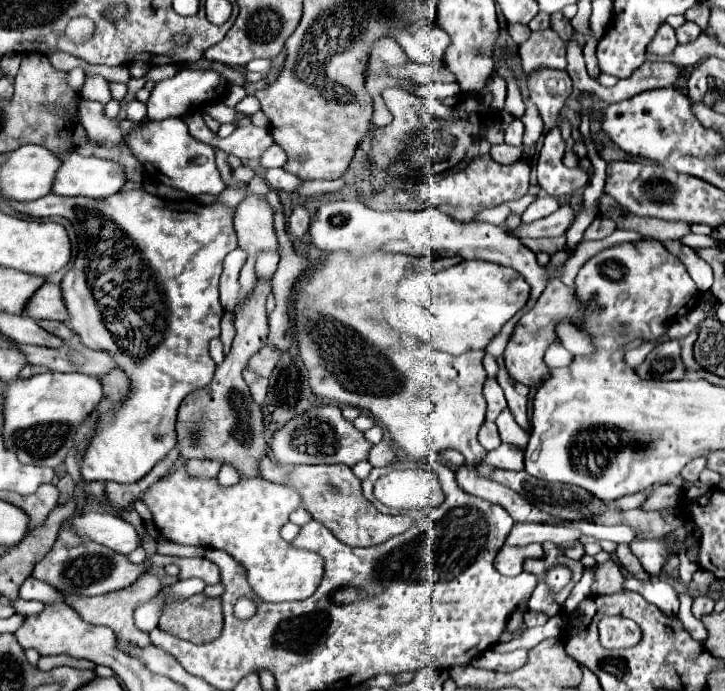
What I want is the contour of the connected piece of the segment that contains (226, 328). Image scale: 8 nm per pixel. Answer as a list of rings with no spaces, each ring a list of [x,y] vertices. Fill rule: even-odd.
[[[226,312],[226,314],[222,316],[222,334],[220,334],[224,354],[230,352],[234,339],[234,324],[232,324],[232,322],[234,322],[234,312]]]

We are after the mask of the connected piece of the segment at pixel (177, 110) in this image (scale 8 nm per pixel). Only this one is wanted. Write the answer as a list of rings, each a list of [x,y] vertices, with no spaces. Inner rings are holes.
[[[184,68],[174,78],[162,80],[154,86],[148,100],[148,120],[166,120],[166,118],[182,118],[192,110],[200,110],[204,106],[204,98],[224,96],[228,90],[226,78],[216,70],[196,70]]]

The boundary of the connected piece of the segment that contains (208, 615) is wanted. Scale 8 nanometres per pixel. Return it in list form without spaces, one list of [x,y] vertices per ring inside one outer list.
[[[206,594],[172,600],[162,608],[158,628],[194,644],[212,642],[222,630],[222,602]]]

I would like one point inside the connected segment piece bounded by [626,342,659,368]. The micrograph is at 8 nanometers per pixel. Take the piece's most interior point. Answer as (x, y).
(635, 357)

